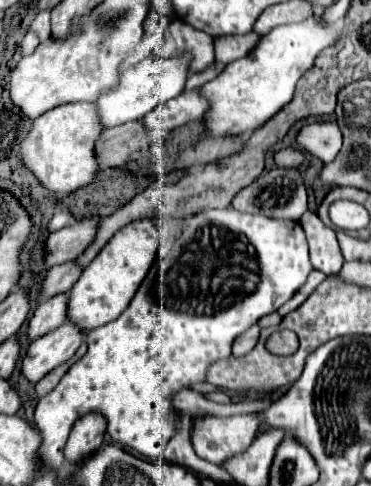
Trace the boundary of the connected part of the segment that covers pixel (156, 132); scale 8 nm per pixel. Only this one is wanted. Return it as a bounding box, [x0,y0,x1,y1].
[142,88,210,140]

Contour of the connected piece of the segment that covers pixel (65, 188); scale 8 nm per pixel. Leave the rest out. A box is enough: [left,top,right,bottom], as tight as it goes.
[22,104,104,194]

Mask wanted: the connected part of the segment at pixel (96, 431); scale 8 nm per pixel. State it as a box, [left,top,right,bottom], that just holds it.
[64,412,106,466]

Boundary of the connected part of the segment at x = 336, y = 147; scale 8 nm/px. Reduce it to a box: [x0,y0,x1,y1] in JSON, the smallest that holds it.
[298,122,340,164]

